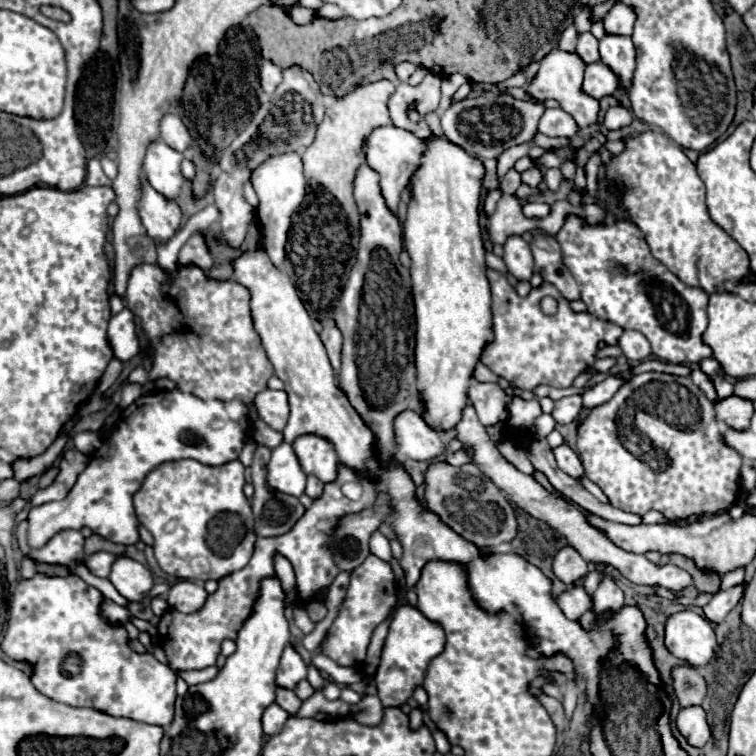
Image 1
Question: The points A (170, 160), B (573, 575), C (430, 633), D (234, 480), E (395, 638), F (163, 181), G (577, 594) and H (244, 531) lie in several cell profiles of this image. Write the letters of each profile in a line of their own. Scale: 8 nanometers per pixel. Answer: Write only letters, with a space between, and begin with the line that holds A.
A F
B
C E
D H
G

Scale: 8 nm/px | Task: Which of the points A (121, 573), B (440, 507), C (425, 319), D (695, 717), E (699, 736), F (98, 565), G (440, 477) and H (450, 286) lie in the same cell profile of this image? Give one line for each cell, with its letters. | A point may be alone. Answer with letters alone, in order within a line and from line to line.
A
B G
C H
D E
F

